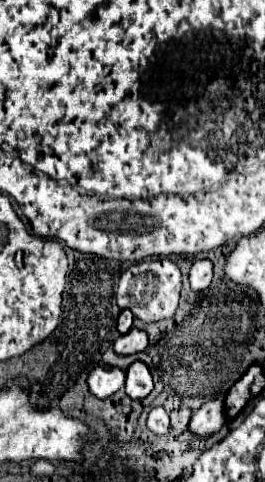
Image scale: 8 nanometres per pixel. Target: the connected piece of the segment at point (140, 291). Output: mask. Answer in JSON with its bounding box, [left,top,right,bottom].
[117,260,181,322]

